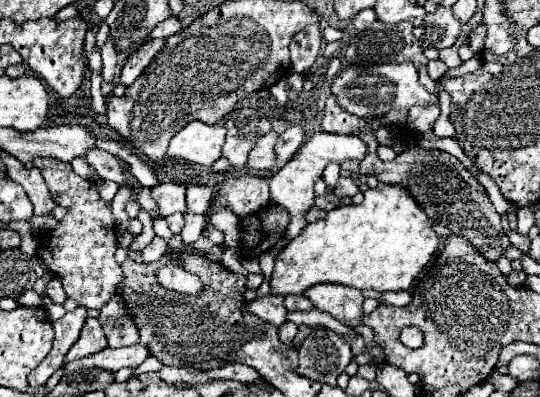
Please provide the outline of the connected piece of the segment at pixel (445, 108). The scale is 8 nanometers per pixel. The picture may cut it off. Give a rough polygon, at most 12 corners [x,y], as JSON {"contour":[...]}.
{"contour":[[438,85],[440,117],[432,131],[438,137],[454,137],[450,123],[450,97]]}

